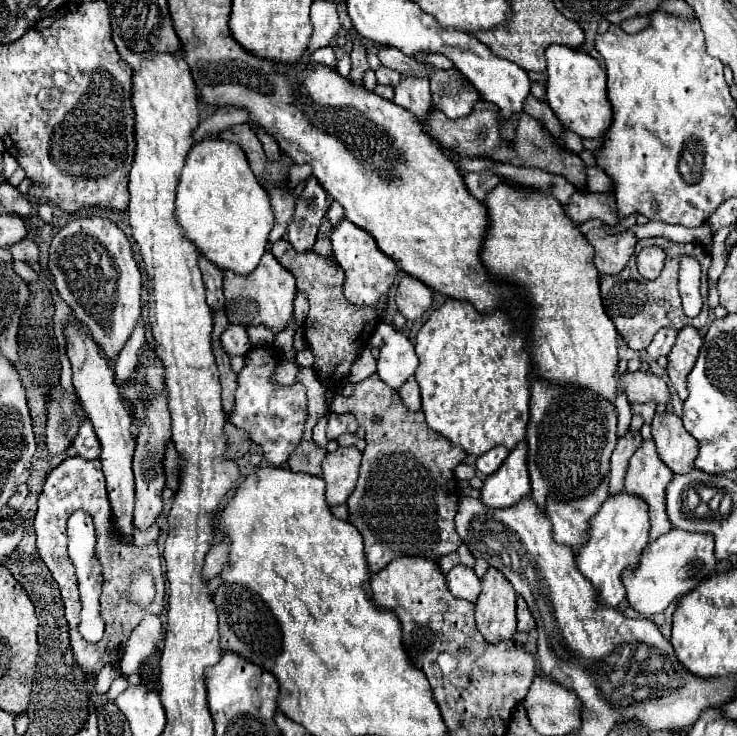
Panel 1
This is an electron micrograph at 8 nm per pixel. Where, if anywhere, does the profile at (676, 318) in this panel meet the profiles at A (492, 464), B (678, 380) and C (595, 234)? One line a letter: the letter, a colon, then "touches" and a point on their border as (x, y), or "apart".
A: apart
B: touches (689, 324)
C: touches (625, 264)

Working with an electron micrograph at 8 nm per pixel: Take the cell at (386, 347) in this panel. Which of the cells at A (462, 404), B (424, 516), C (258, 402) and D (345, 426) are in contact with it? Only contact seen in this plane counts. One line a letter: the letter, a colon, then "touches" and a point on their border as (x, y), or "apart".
A: touches (418, 360)
B: touches (385, 382)
C: apart
D: apart

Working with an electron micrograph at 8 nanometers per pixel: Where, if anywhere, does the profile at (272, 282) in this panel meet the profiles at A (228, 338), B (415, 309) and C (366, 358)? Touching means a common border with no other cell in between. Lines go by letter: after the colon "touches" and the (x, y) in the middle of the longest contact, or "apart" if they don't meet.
A: touches (238, 324)
B: apart
C: apart

